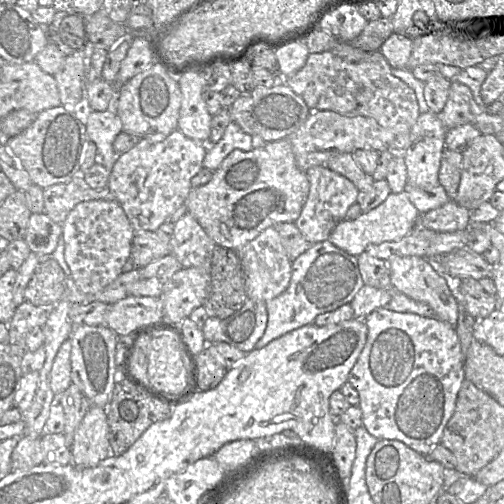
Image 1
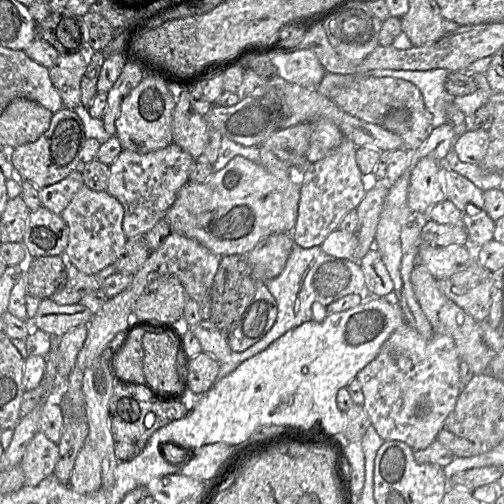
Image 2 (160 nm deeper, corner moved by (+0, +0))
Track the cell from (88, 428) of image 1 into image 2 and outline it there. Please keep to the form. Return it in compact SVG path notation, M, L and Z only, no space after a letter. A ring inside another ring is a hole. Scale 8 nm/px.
M89 441L76 457L68 485L82 495L95 493L102 487L101 460L96 448Z

